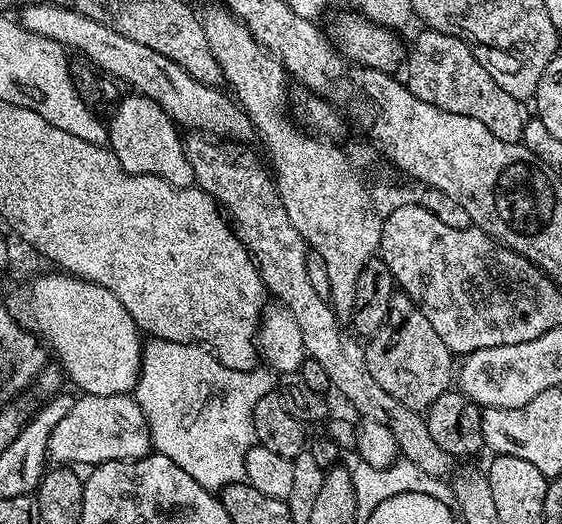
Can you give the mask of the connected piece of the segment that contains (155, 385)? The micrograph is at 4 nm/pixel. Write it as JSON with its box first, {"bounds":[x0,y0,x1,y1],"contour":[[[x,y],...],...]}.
{"bounds":[133,340,277,491],"contour":[[[148,340],[133,396],[147,417],[154,452],[173,459],[181,471],[212,491],[244,480],[245,459],[257,444],[253,423],[257,399],[277,385],[272,370],[264,368],[237,371],[225,367],[204,346]]]}

